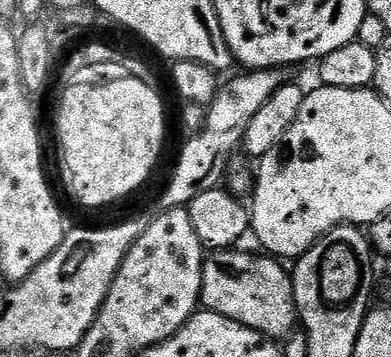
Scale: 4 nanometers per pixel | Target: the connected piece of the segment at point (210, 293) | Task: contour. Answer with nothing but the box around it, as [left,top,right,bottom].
[202,251,299,339]

